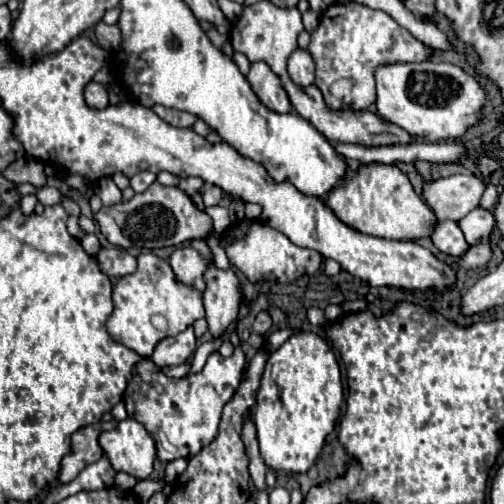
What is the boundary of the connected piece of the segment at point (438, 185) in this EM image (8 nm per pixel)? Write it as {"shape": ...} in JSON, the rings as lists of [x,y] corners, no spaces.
{"shape":[[[454,175],[424,183],[424,201],[438,219],[460,221],[466,213],[480,207],[486,183],[476,175]]]}

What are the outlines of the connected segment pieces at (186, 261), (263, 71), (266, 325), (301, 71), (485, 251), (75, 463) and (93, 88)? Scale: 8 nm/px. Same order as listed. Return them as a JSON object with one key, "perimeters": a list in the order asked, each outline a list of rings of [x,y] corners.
{"perimeters":[[[[188,243],[178,245],[168,261],[170,261],[176,277],[180,277],[180,281],[184,281],[188,285],[196,285],[196,289],[200,289],[200,291],[206,289],[204,273],[212,265],[212,261],[208,257],[200,255],[192,245],[188,245]]],[[[264,61],[252,63],[246,79],[252,85],[254,93],[260,97],[260,101],[268,109],[272,109],[276,113],[290,113],[292,111],[292,103],[282,87],[280,77]]],[[[260,313],[260,315],[256,317],[252,329],[254,329],[254,333],[258,333],[258,335],[266,335],[266,333],[270,331],[270,315],[268,315],[268,313]]],[[[296,49],[288,59],[288,75],[296,85],[314,83],[314,59],[306,49]]],[[[484,241],[482,245],[476,245],[476,247],[470,247],[464,257],[462,257],[462,267],[466,269],[474,269],[474,267],[480,267],[484,263],[490,261],[490,243]]],[[[116,421],[94,423],[80,429],[80,433],[72,435],[72,453],[62,459],[60,475],[58,475],[60,483],[70,483],[86,465],[100,461],[104,451],[98,443],[98,437],[102,431],[108,431],[114,427],[116,427]]],[[[88,83],[84,89],[84,99],[92,109],[106,109],[110,105],[110,97],[108,97],[108,89],[100,83]]]]}

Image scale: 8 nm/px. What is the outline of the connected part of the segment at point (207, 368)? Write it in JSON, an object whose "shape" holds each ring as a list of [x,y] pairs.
{"shape":[[[236,347],[228,359],[214,351],[200,373],[182,379],[166,377],[150,359],[136,365],[132,381],[128,381],[124,403],[128,415],[140,421],[156,439],[158,459],[190,458],[216,439],[222,409],[234,395],[244,365],[246,357],[240,347]]]}

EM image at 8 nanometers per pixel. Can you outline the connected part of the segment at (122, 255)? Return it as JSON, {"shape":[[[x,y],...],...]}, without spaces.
{"shape":[[[120,247],[100,249],[96,259],[98,259],[100,271],[106,273],[108,277],[122,277],[136,271],[136,259]]]}

